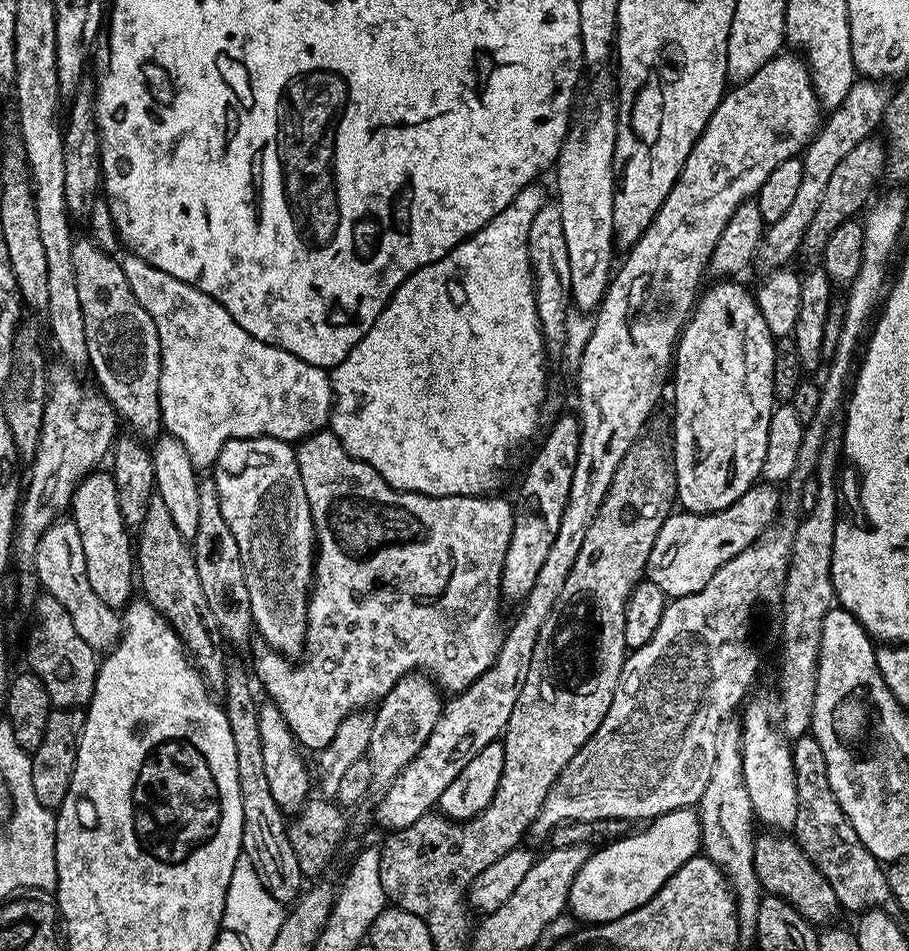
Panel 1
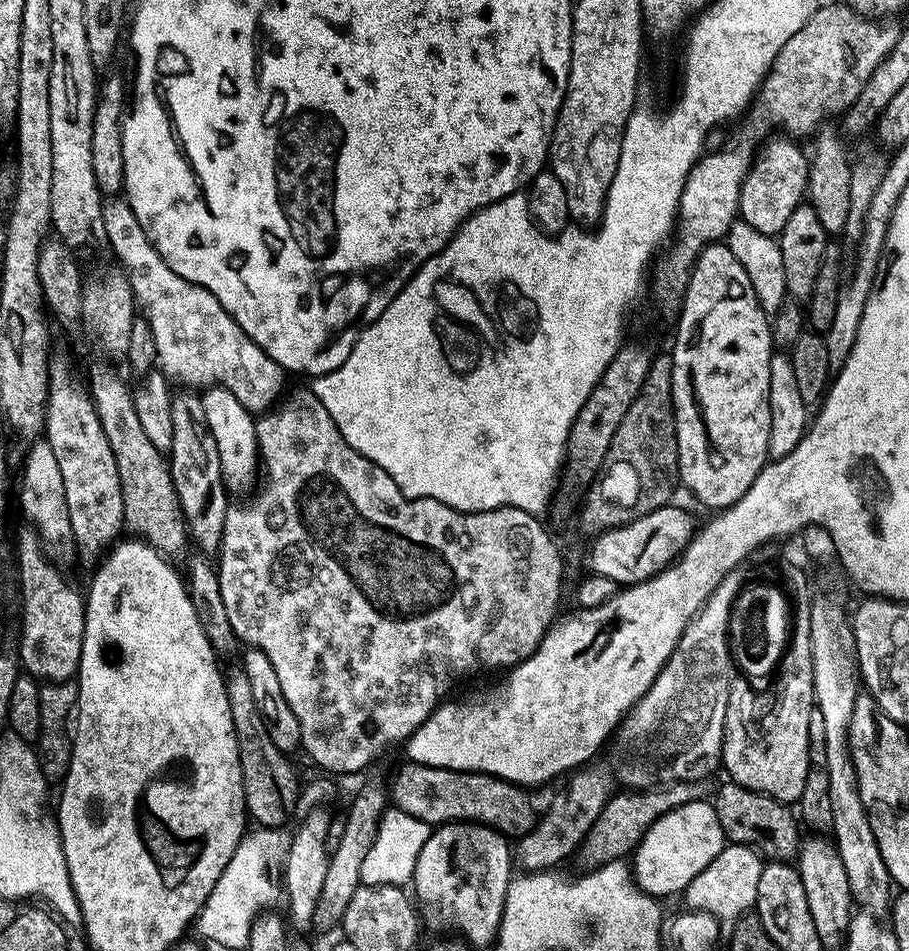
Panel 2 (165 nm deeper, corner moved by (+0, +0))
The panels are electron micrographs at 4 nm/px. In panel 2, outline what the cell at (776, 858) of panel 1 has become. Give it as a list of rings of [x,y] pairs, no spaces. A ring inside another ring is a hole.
[[[724,782],[717,790],[714,803],[718,822],[731,843],[745,844],[747,848],[754,848],[761,857],[772,862],[795,861],[800,851],[802,828],[789,805],[776,800],[773,796],[731,782]]]

